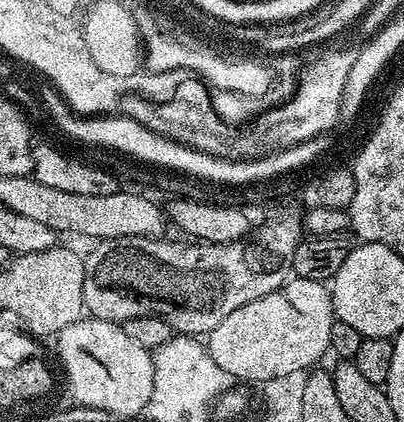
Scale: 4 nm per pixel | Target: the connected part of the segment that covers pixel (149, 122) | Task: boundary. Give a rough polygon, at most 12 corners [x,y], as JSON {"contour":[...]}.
{"contour":[[334,50],[289,99],[241,125],[194,76],[144,128],[228,161],[260,160],[325,135],[355,55]]}

